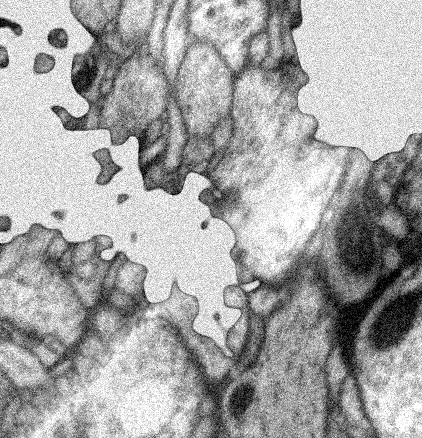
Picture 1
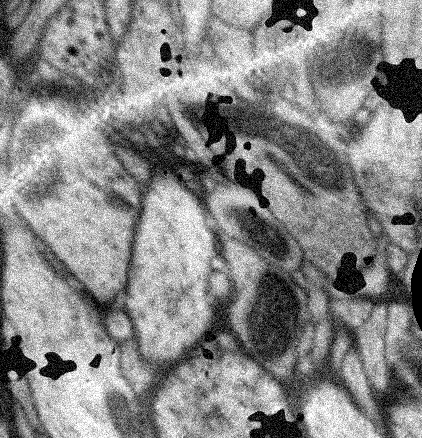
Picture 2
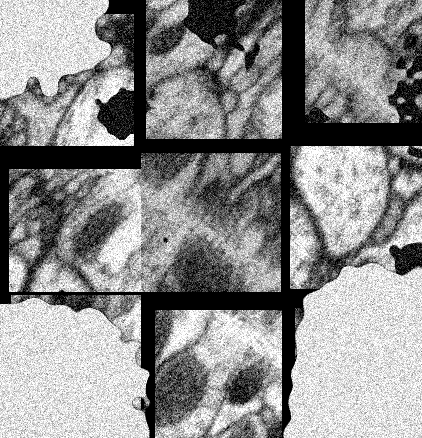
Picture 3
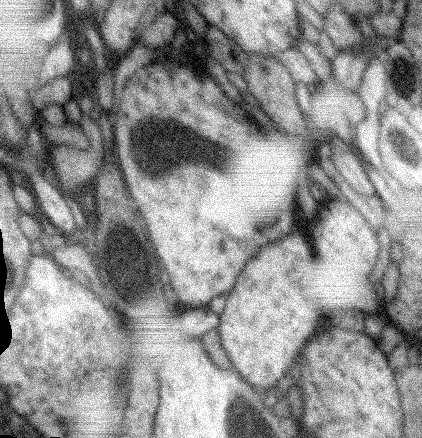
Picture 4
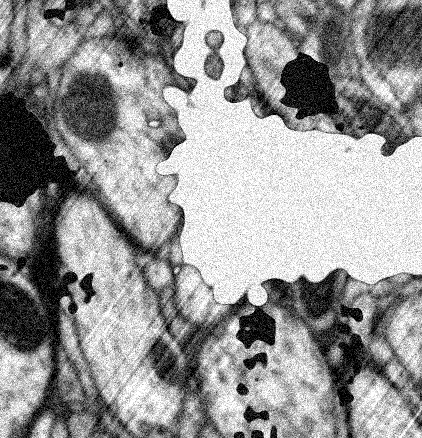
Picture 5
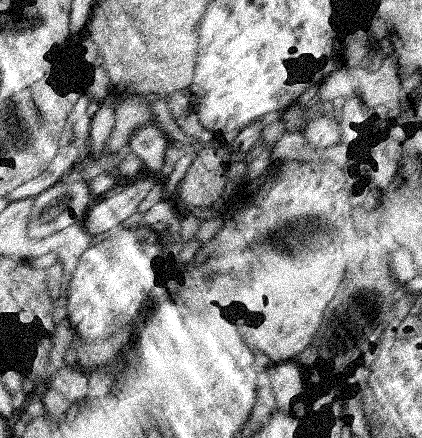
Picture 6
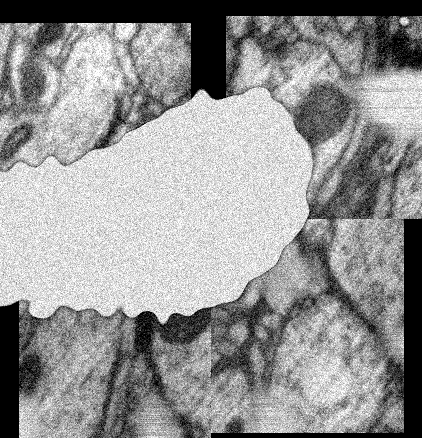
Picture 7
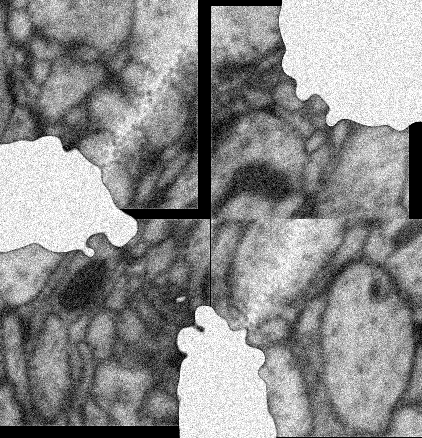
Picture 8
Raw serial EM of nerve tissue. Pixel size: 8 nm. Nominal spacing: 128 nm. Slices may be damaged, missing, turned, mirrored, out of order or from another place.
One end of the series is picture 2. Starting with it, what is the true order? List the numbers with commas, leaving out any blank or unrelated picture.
2, 5, 7, 1, 3, 4, 6, 8

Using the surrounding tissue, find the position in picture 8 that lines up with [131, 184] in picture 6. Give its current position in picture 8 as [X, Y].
[91, 151]

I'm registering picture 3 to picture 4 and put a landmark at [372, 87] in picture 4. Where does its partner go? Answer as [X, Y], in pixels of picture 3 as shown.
[268, 403]

